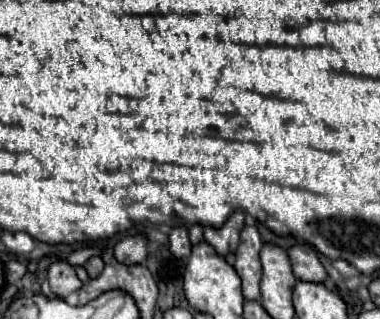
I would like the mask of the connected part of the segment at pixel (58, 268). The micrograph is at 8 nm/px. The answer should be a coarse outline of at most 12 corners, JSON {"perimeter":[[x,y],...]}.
{"perimeter":[[57,260],[49,266],[51,294],[67,301],[83,286],[73,266]]}

